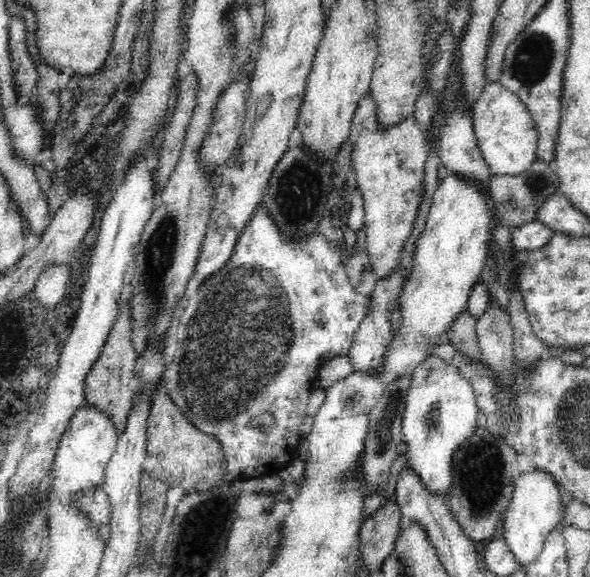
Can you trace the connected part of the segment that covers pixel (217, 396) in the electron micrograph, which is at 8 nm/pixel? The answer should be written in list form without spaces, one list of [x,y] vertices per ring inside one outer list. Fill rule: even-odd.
[[[268,187],[263,191],[263,202],[255,209],[251,221],[248,221],[248,227],[244,229],[244,233],[240,233],[236,249],[232,253],[228,263],[218,271],[218,273],[210,276],[208,281],[204,281],[200,288],[190,299],[186,301],[186,307],[182,311],[182,317],[178,319],[178,325],[174,325],[172,329],[176,331],[177,347],[174,351],[172,362],[168,365],[163,376],[161,387],[165,390],[172,401],[180,408],[182,413],[196,426],[196,429],[203,431],[211,436],[216,436],[216,439],[222,444],[222,449],[227,453],[227,470],[233,478],[256,478],[268,477],[277,475],[278,471],[284,469],[288,463],[298,458],[298,445],[300,437],[297,434],[300,424],[307,416],[306,405],[310,399],[311,392],[314,390],[319,371],[321,369],[321,360],[325,356],[332,356],[336,359],[345,359],[348,354],[349,347],[353,344],[353,339],[356,335],[356,330],[366,312],[368,311],[368,303],[370,297],[356,293],[350,284],[349,278],[345,271],[345,265],[342,264],[342,255],[337,251],[334,245],[328,243],[324,235],[319,232],[316,235],[310,235],[306,239],[287,240],[287,237],[281,233],[281,230],[276,226],[275,220],[266,206],[268,199]],[[264,413],[272,413],[275,419],[275,426],[270,431],[264,431],[260,426],[252,427],[250,421],[258,415]]]

